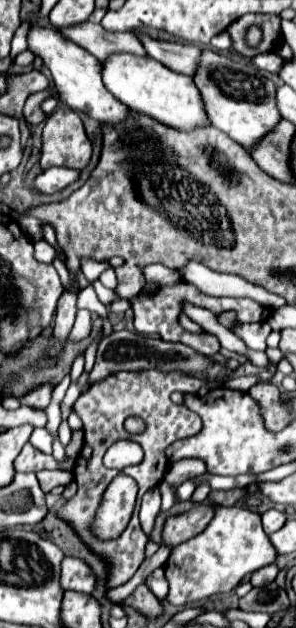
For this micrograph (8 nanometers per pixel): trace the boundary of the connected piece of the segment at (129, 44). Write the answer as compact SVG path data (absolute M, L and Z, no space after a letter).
M77 23L71 27L59 27L59 31L79 47L87 49L93 57L99 61L105 59L107 53L115 51L127 51L127 53L137 53L137 55L147 55L143 51L143 45L133 33L113 33L103 29L99 23Z

